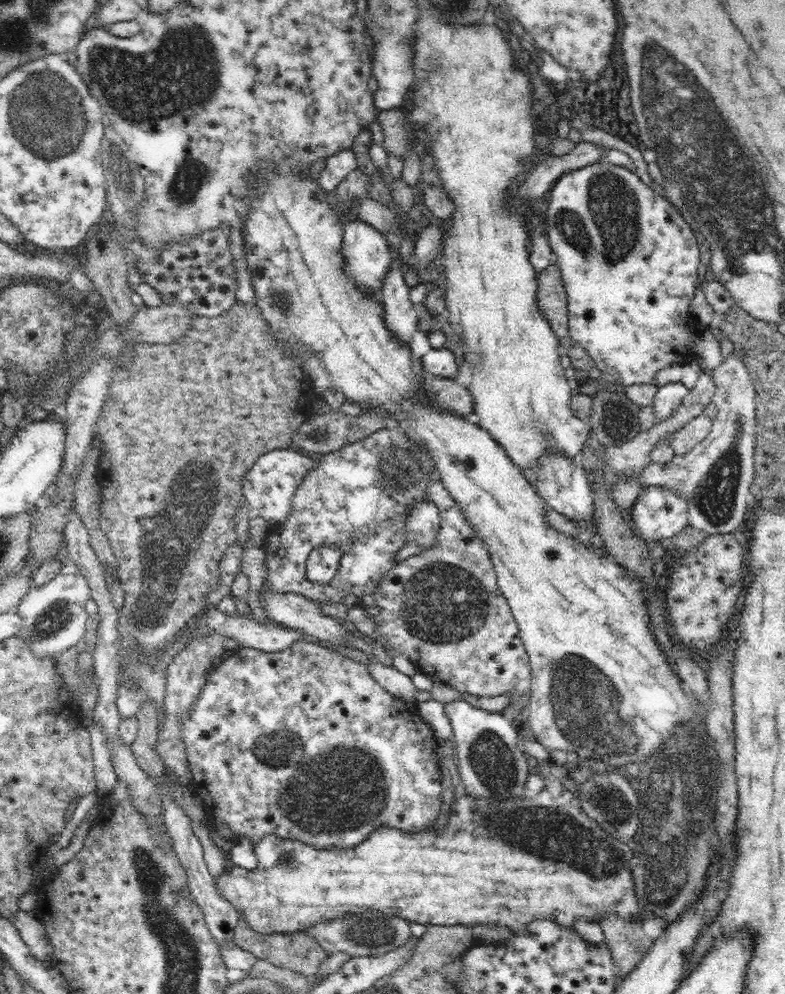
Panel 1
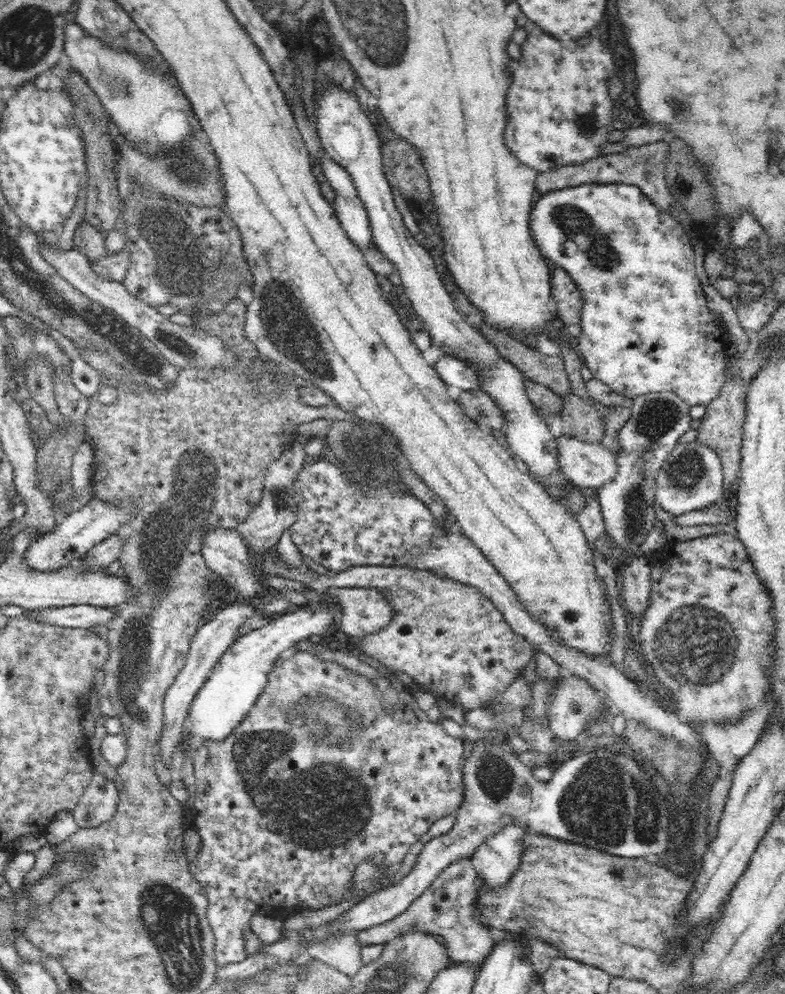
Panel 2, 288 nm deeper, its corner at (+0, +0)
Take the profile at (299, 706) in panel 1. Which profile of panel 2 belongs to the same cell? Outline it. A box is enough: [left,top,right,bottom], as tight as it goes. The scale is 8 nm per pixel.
[190,652,468,968]

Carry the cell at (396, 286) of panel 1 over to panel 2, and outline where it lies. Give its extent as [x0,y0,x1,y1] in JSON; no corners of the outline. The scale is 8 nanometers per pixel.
[316,78,560,480]

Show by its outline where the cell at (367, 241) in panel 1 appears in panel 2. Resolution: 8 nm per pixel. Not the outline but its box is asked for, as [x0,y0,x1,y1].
[318,154,372,252]

